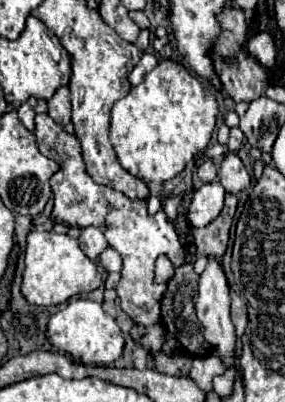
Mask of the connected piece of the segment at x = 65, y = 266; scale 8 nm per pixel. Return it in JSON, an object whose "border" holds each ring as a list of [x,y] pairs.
{"border":[[[33,230],[27,236],[27,250],[25,250],[25,274],[21,292],[29,302],[37,306],[55,306],[63,304],[75,294],[91,292],[101,286],[101,274],[83,250],[79,248],[75,238],[57,232],[37,232]]]}

